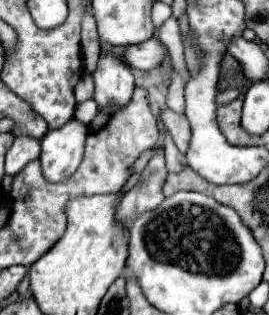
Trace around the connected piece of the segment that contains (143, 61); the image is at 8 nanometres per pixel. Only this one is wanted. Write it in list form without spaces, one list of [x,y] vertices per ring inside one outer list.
[[[150,38],[148,42],[142,42],[140,46],[128,46],[120,58],[132,68],[152,70],[154,66],[164,62],[166,48],[160,42],[156,42],[154,38]]]

